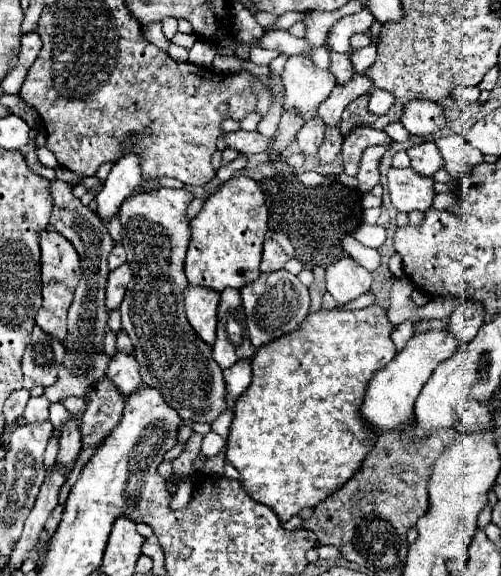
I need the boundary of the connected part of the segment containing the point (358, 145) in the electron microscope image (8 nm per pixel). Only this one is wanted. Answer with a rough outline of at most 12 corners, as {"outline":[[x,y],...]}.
{"outline":[[354,127],[342,145],[344,171],[356,177],[366,147],[393,145],[384,131]]}

